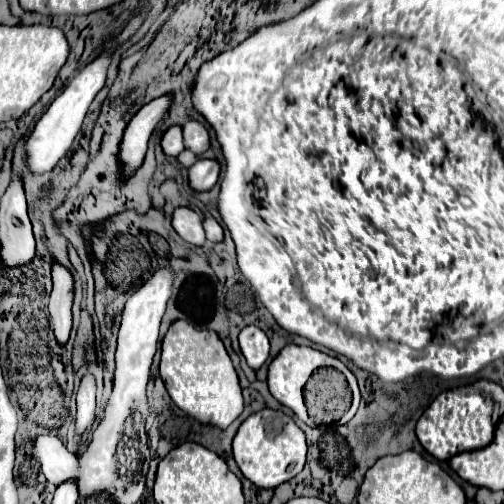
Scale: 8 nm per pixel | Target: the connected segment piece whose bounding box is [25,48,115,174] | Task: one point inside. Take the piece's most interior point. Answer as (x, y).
(53, 134)

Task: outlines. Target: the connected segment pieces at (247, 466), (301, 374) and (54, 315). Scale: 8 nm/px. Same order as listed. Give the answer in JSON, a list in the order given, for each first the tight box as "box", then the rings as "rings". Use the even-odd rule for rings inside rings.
[{"box":[233,408,307,488],"rings":[[[263,408],[251,414],[237,430],[233,438],[233,458],[247,480],[259,488],[277,488],[283,482],[295,478],[305,464],[307,444],[303,430],[293,422],[291,416],[281,410]]]},{"box":[267,344,347,422],"rings":[[[287,344],[269,364],[269,376],[267,376],[267,384],[269,384],[269,392],[273,394],[275,400],[279,400],[283,406],[287,406],[289,410],[295,412],[295,416],[303,422],[307,422],[307,410],[303,404],[303,386],[309,380],[309,376],[321,368],[321,366],[333,366],[341,372],[347,372],[347,366],[343,362],[339,362],[333,356],[327,356],[311,346],[295,346],[295,344]]]},{"box":[49,262,73,346],"rings":[[[53,262],[51,276],[53,276],[53,290],[49,296],[49,318],[57,344],[65,346],[65,340],[69,340],[69,332],[71,332],[73,274],[67,266]]]}]

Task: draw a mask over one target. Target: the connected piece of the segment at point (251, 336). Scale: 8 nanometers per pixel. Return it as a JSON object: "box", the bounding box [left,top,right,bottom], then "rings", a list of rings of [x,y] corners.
{"box":[239,326,269,370],"rings":[[[245,326],[239,332],[239,346],[253,370],[259,370],[269,358],[269,338],[257,326]]]}

